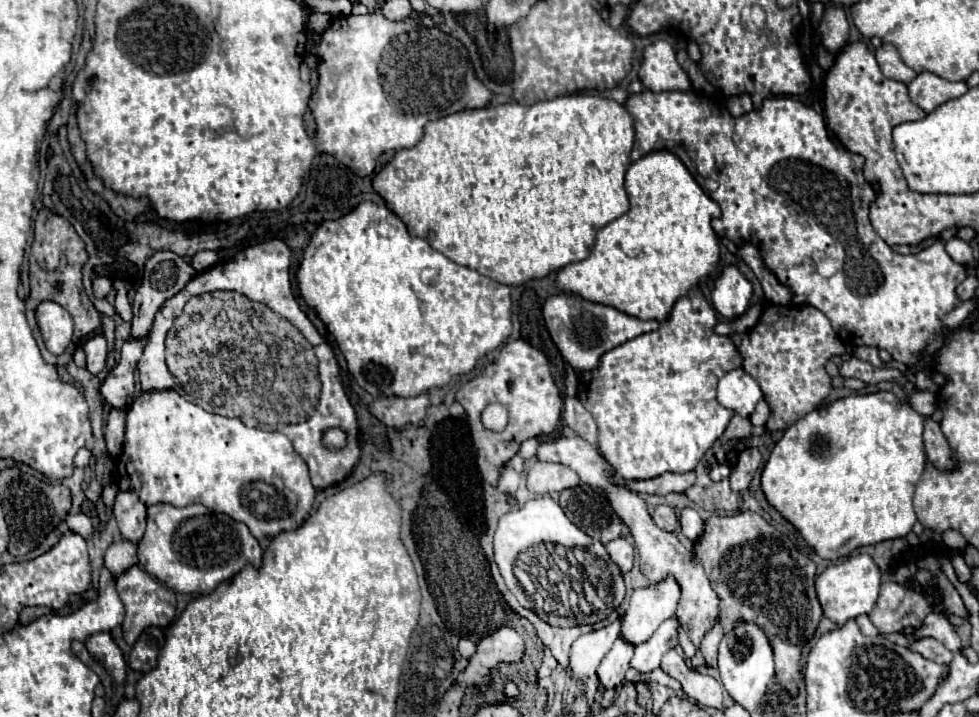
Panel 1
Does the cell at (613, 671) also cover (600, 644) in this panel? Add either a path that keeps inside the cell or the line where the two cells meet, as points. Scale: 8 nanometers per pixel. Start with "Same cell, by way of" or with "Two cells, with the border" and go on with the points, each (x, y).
Two cells, with the border (595, 674), (602, 660), (612, 649), (614, 642), (621, 637)

